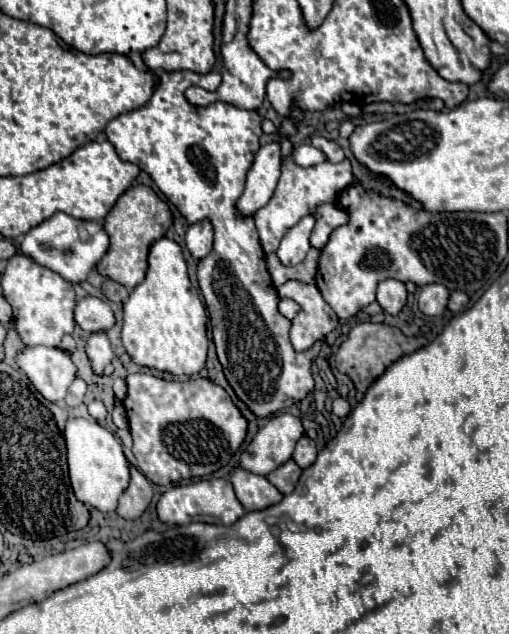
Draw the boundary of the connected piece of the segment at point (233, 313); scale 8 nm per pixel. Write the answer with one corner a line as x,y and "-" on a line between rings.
187,70
162,72
151,99
143,107
111,119
105,133
115,147
115,153
123,161
131,161
147,171
153,177
155,185
187,217
189,223
197,223
207,217
211,219
215,231
215,249
211,249
211,253
199,261
197,281
211,317
213,343
217,347
217,357
223,365
227,383
233,387
235,395
249,407
249,411
257,419
265,419
303,401
313,391
311,365
313,359
319,355
325,339
319,339
309,351
299,353
293,349
289,339
291,321
279,313
279,295
265,267
265,253
257,237
257,227
253,223
253,217
243,217
237,209
237,197
241,197
245,189
245,177
251,167
253,155
259,149
259,137
263,135
261,115
257,111
247,111
225,101
215,101
205,109
197,109
189,105
183,95
185,89
191,85
199,85
207,91
217,91
217,87
221,85
221,75
213,71
207,75
197,75

